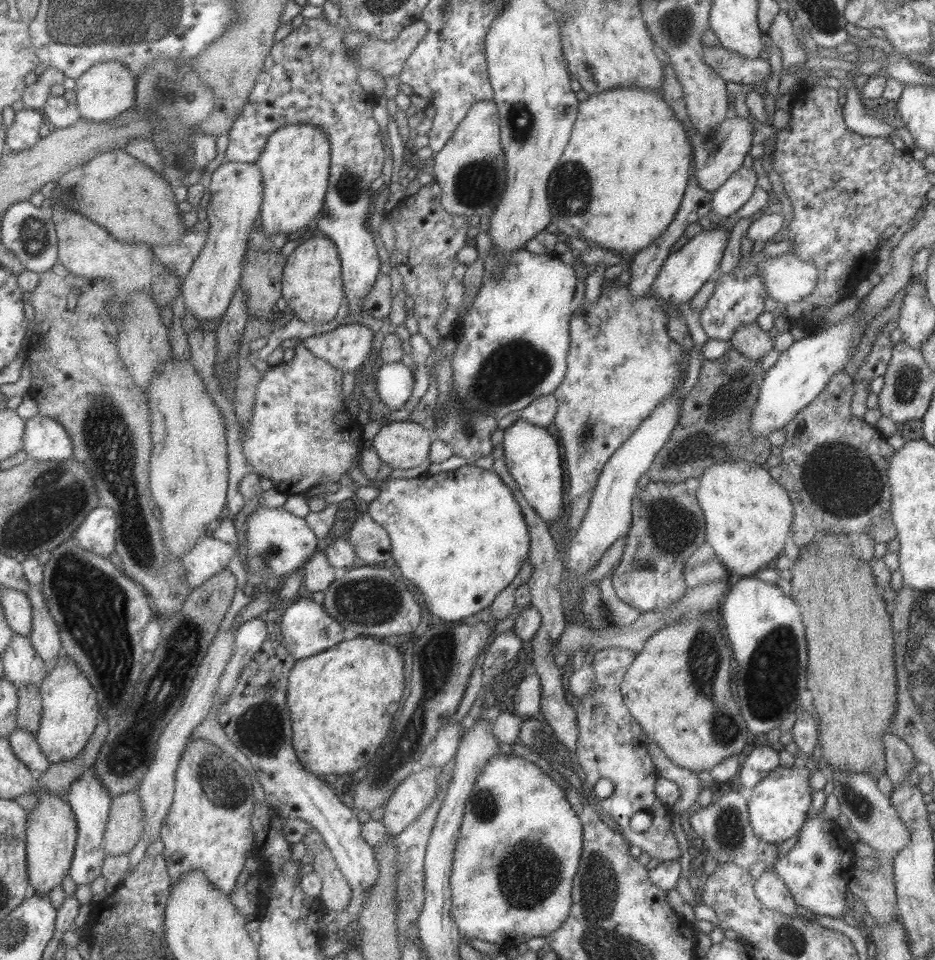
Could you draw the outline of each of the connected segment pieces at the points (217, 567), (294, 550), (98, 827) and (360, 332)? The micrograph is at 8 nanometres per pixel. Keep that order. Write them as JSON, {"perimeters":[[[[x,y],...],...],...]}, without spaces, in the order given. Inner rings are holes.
{"perimeters":[[[[209,534],[199,536],[195,546],[180,556],[184,580],[192,590],[227,566],[235,553],[233,547]]],[[[282,506],[277,508],[258,507],[245,520],[245,558],[247,574],[266,574],[286,577],[315,554],[315,534],[307,527],[303,518],[293,516]]],[[[92,766],[86,768],[83,774],[73,782],[65,797],[77,825],[76,843],[68,875],[76,886],[79,886],[79,884],[90,884],[100,876],[101,865],[106,855],[102,847],[102,840],[105,825],[108,821],[111,798],[107,794],[106,787],[96,779]]],[[[340,324],[331,331],[304,338],[301,342],[309,352],[325,359],[342,373],[355,372],[371,352],[373,333],[371,326]]]]}

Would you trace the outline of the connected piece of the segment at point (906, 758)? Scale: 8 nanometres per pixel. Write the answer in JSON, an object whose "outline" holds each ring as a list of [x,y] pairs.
{"outline":[[[885,731],[880,734],[880,741],[885,759],[884,773],[892,784],[900,783],[919,762],[915,762],[910,748],[898,736]]]}

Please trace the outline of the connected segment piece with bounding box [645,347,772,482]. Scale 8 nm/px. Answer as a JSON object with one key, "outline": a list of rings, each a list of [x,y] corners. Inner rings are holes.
{"outline":[[[733,347],[727,348],[724,354],[717,359],[703,358],[700,362],[697,380],[682,401],[675,428],[645,472],[649,482],[683,482],[687,478],[701,478],[701,474],[709,466],[721,464],[721,462],[746,461],[753,462],[757,466],[765,466],[772,446],[766,437],[753,437],[753,433],[749,429],[751,410],[757,403],[758,386],[761,384],[764,374],[761,360],[751,360]]]}

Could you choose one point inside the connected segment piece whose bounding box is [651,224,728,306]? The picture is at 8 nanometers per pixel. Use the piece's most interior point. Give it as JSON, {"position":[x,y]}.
{"position":[684,271]}

